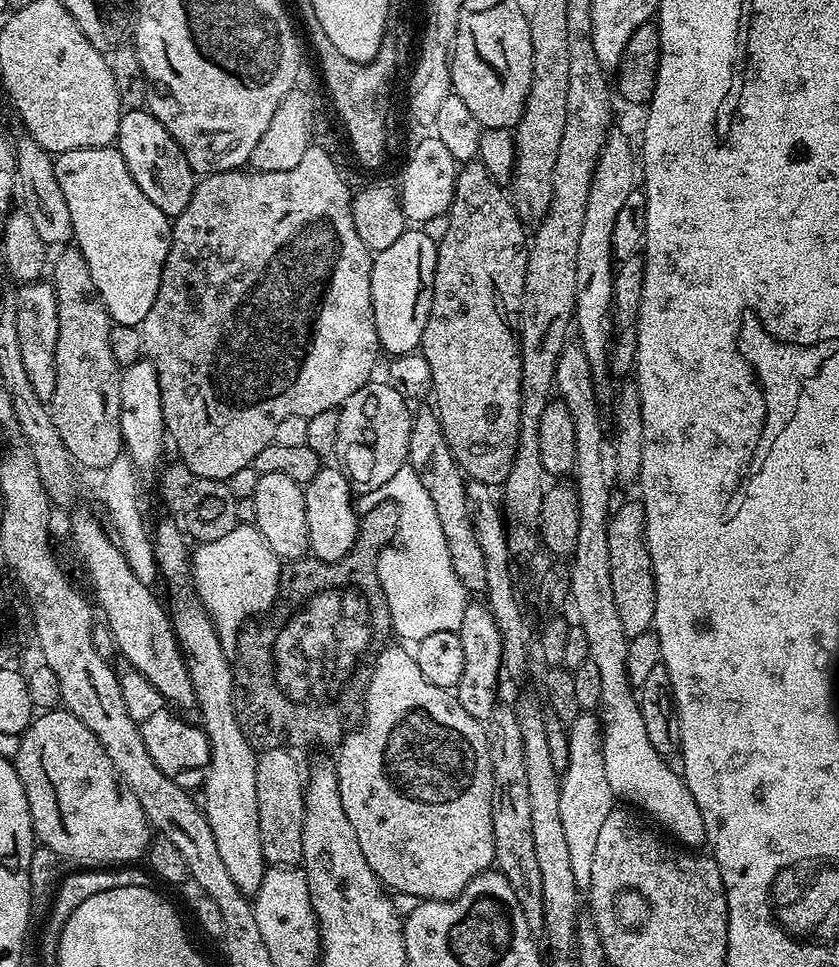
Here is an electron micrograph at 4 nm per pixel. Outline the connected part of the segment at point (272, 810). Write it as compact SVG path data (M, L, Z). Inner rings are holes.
M270 752L260 762L256 782L258 834L265 861L273 868L296 868L302 861L304 786L298 774L298 762L292 763L283 752Z

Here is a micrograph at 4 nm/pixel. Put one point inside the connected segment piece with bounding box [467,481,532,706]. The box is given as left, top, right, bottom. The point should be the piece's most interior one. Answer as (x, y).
(490, 526)

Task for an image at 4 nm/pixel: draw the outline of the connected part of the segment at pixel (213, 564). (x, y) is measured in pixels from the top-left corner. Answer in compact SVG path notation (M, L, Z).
M237 523L230 534L225 534L223 538L214 538L214 542L205 544L197 543L190 556L192 565L192 574L190 583L196 590L196 596L200 599L212 624L216 627L216 633L220 635L222 646L226 650L232 650L237 647L238 641L235 639L236 628L239 628L240 622L248 613L259 612L261 608L267 608L268 602L272 600L273 592L277 584L277 565L274 559L274 550L262 538L262 534L251 523Z

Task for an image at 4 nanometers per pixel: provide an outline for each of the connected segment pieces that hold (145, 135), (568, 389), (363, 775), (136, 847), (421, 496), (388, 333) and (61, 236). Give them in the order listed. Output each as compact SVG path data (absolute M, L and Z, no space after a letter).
M144 108L125 111L120 118L115 147L120 149L122 158L126 158L126 166L134 182L138 182L138 190L142 190L162 214L175 218L186 210L186 202L190 202L194 194L198 176L190 162L186 162L186 154L180 149L179 142L168 133L166 126L162 126L162 122L158 122L158 118Z
M568 346L565 347L564 350L560 353L560 357L558 358L558 366L556 367L555 391L558 393L559 399L562 399L566 402L566 410L570 410L570 418L574 422L574 434L576 435L576 453L574 454L574 466L572 467L571 475L573 477L576 476L574 487L576 489L576 493L578 494L578 542L574 546L574 550L572 551L572 555L570 557L570 565L572 568L572 573L570 574L570 604L571 607L576 607L576 616L578 619L580 619L577 620L578 627L580 627L582 630L586 630L586 642L590 642L588 658L594 662L594 666L598 666L598 671L600 671L602 677L602 698L600 699L598 715L600 718L600 724L603 728L603 736L601 738L602 755L603 761L605 762L607 781L610 782L610 790L613 791L617 801L622 802L622 800L625 800L626 803L633 804L633 806L628 805L633 809L641 808L642 811L649 812L649 814L652 815L653 818L656 819L657 822L665 828L663 831L667 833L669 837L677 836L677 838L672 838L675 838L677 841L679 841L681 845L687 846L689 849L696 850L701 847L699 844L701 843L703 845L706 840L706 826L702 822L702 810L698 810L698 802L694 802L694 794L690 794L688 783L684 781L683 775L675 773L674 770L671 769L669 761L665 759L665 757L660 756L658 754L658 750L654 750L654 745L650 742L650 737L646 734L646 722L642 720L640 701L638 699L637 693L634 691L634 687L630 678L627 676L627 650L630 637L628 633L624 631L624 627L622 626L622 618L618 618L618 606L614 603L614 586L610 582L610 538L608 537L608 517L610 515L610 509L608 507L608 503L612 497L613 489L611 487L608 488L608 476L610 480L609 469L608 472L606 469L604 469L604 446L606 450L606 432L604 436L603 430L600 429L600 408L598 405L596 405L596 391L598 391L598 385L592 378L590 362L580 347L572 346L571 348L571 346Z
M397 651L385 652L380 660L380 667L376 669L375 687L371 690L370 724L344 745L336 771L338 790L342 798L342 810L346 810L346 818L350 818L354 834L358 834L358 846L362 846L362 854L366 857L370 870L374 870L385 889L393 893L414 894L417 901L452 900L462 894L462 890L466 890L466 886L475 876L489 871L495 861L494 826L491 825L492 768L488 733L481 721L462 710L462 702L458 702L455 691L442 687L432 688L432 682L426 682L422 670L418 670L418 664L412 664L414 660L415 656L409 659L408 654Z
M44 710L33 719L27 730L20 733L19 738L20 745L18 746L18 754L14 758L14 767L24 787L26 802L30 806L30 818L32 819L32 830L35 839L41 845L48 847L54 854L60 856L61 861L73 860L76 863L73 865L83 866L88 870L96 870L101 866L128 866L136 862L139 856L141 859L147 853L154 832L149 825L146 814L135 794L129 788L125 788L124 781L120 779L120 775L117 774L116 767L110 762L110 758L106 758L106 750L102 750L98 738L94 738L94 734L90 734L90 730L81 720L74 718L74 714L67 710Z
M404 464L398 468L397 473L385 482L378 490L365 492L361 495L360 506L363 511L368 511L374 506L383 503L393 503L398 506L398 528L396 541L385 545L383 551L376 548L376 569L364 570L356 577L350 576L344 582L336 582L336 592L344 592L345 598L355 599L360 604L364 616L363 633L378 635L380 620L387 621L387 631L400 639L419 643L430 634L446 630L457 632L462 624L465 608L469 604L467 589L458 578L450 559L450 550L447 549L446 538L443 537L442 526L439 525L438 514L435 513L434 502L426 491L426 486L414 473L411 464Z
M405 230L398 239L386 246L386 250L375 253L370 270L370 294L374 310L374 326L378 330L380 347L389 357L404 356L415 353L420 346L420 339L426 330L426 318L430 318L432 305L432 287L436 269L437 241L431 240L422 230Z
M20 134L20 137L14 140L14 151L16 153L18 196L19 199L20 196L24 199L21 200L22 207L26 210L26 214L30 214L30 219L33 220L45 246L67 245L72 240L70 210L66 207L66 198L62 198L62 186L58 186L53 157L27 134Z

